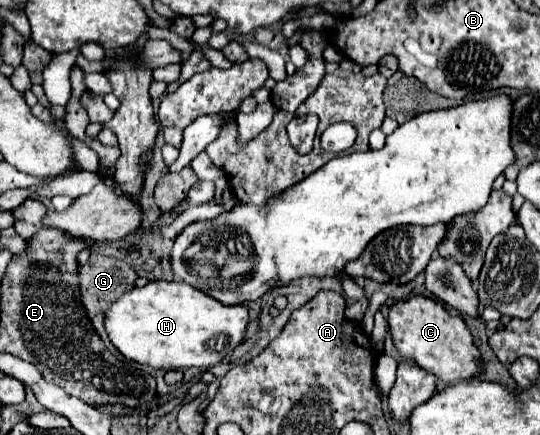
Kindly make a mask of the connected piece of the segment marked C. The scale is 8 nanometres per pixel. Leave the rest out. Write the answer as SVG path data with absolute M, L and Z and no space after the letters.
M413 294L407 300L391 304L389 332L395 348L405 360L419 364L427 372L433 372L443 384L455 384L457 380L465 380L481 372L481 356L473 344L465 320L459 314L449 314L443 304L427 296Z

